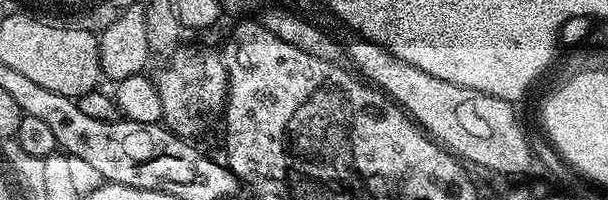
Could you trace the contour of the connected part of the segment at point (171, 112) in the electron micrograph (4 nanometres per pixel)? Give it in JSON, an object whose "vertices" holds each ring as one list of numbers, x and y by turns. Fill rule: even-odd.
{"vertices":[[181,45,172,59,155,75,157,92,163,101,161,118,164,126,182,137,194,137,205,127,213,114,224,108,229,97,229,70,220,50]]}

